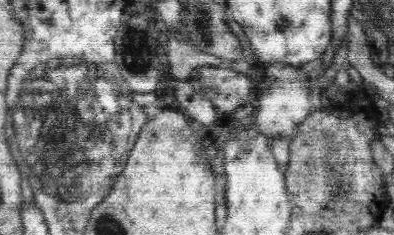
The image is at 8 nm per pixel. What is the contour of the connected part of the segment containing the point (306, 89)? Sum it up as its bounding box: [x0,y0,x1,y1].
[253,63,312,146]

